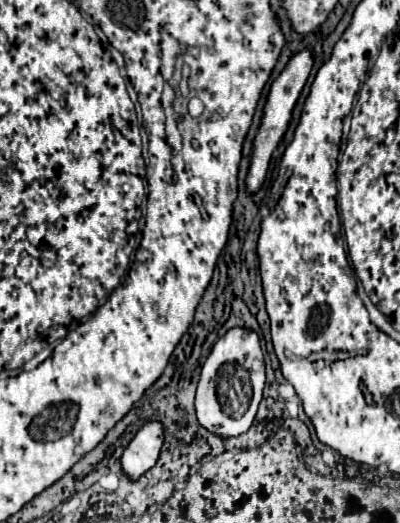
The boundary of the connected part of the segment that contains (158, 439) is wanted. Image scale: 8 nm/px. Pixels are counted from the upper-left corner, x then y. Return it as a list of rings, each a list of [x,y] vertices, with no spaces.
[[[147,421],[133,441],[127,445],[121,467],[129,475],[129,479],[139,479],[143,473],[147,473],[151,467],[155,467],[159,459],[159,451],[165,441],[165,427],[159,421]]]

